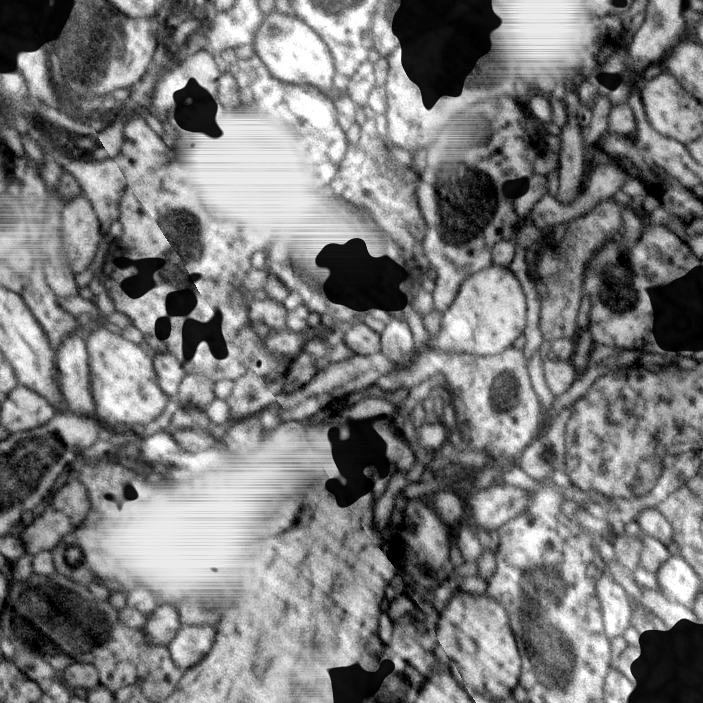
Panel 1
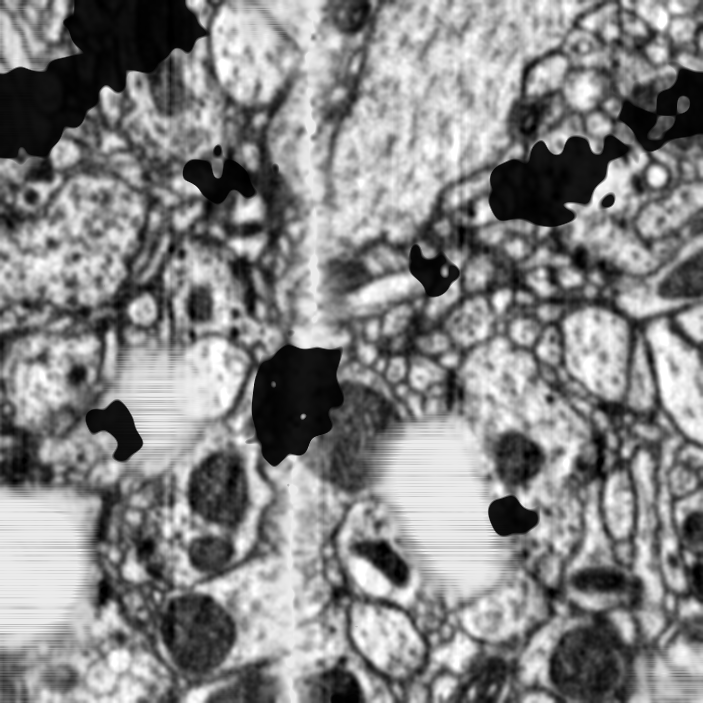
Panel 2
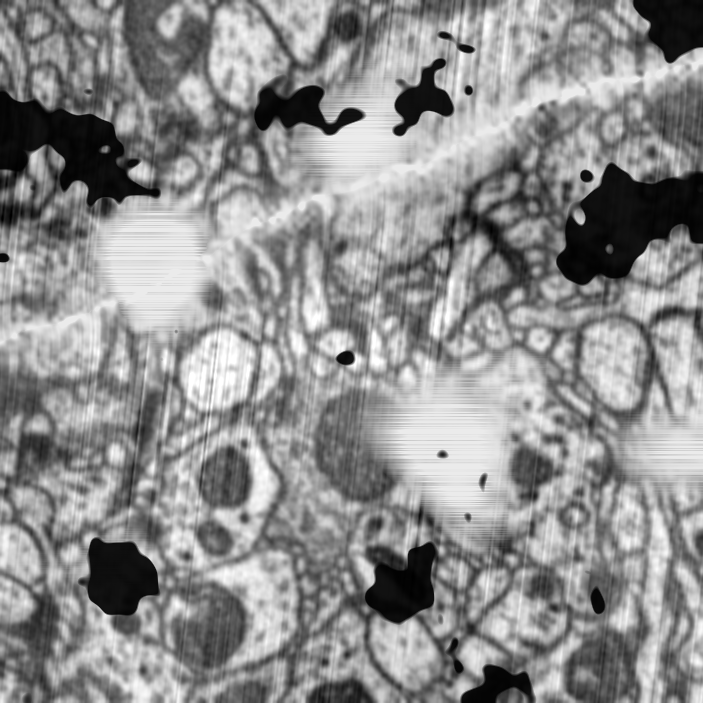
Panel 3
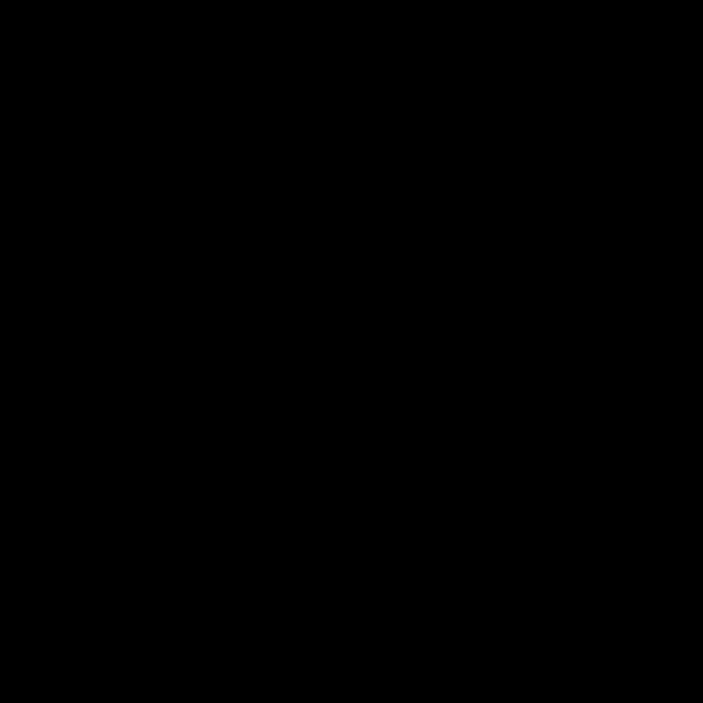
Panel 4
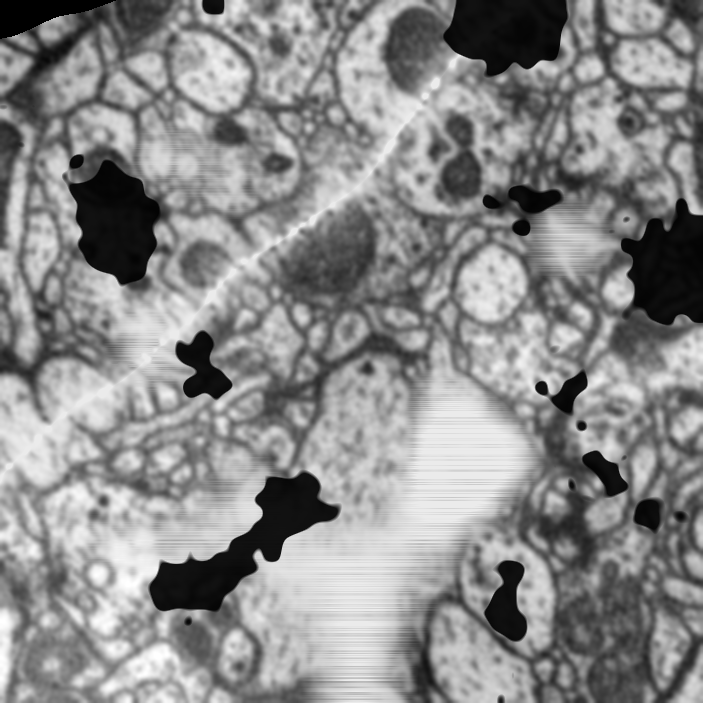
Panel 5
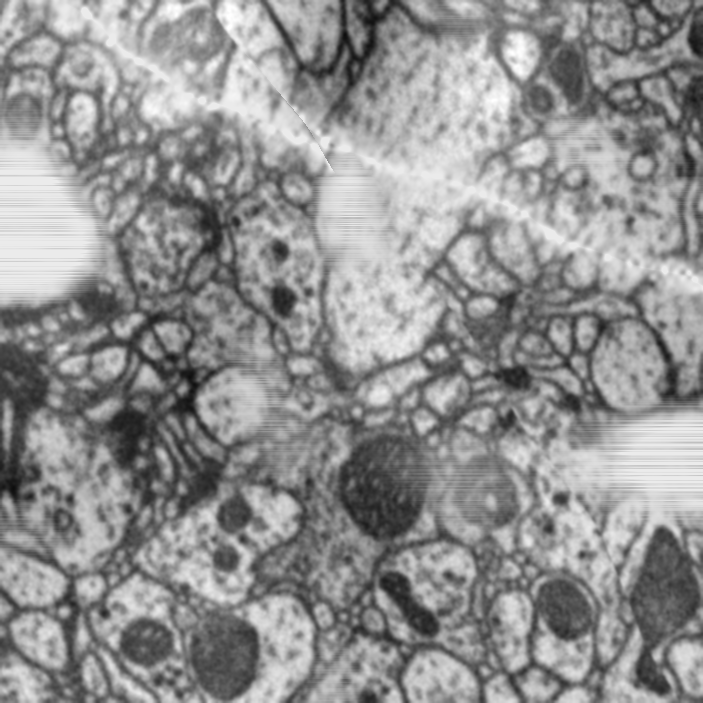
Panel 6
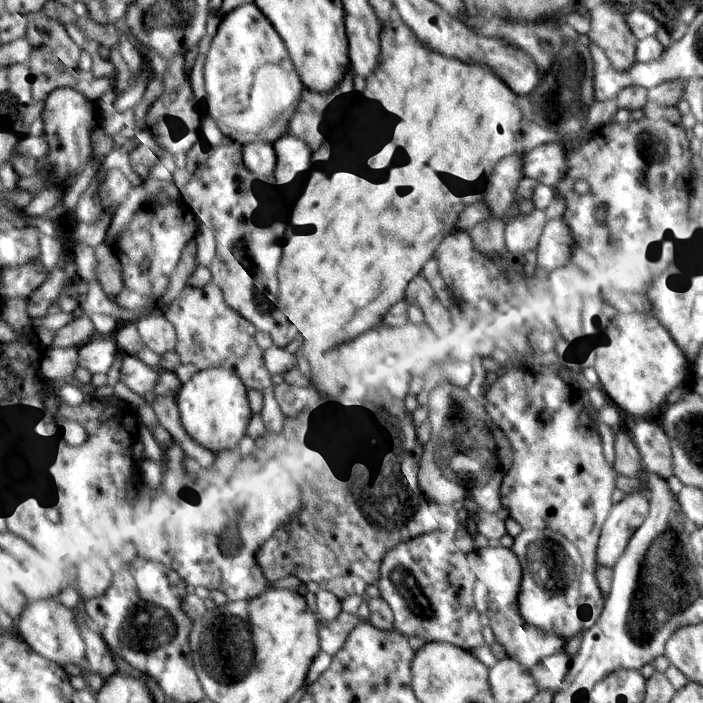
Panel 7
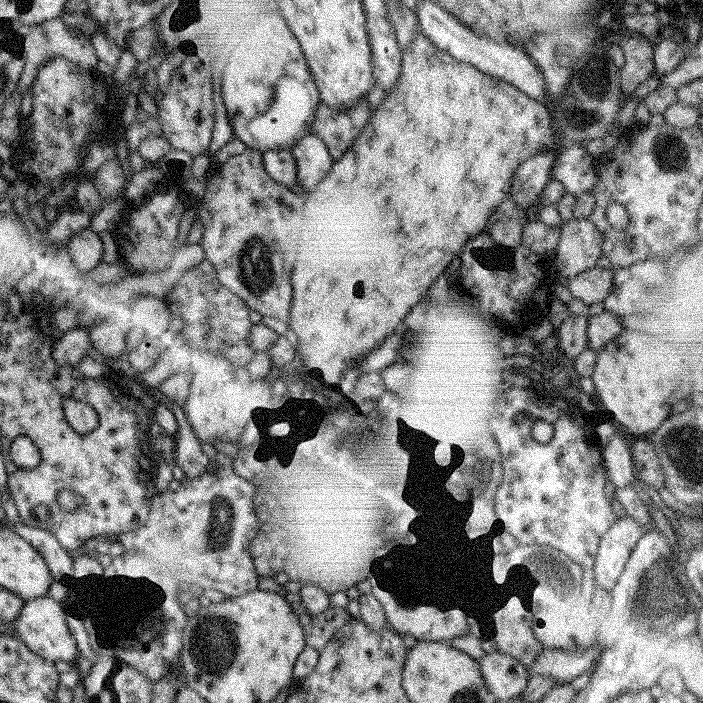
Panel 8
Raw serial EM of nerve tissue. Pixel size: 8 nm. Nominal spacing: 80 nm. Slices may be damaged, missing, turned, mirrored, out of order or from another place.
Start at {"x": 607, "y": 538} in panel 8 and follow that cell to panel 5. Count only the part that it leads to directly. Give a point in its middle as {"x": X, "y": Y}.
{"x": 41, "y": 244}

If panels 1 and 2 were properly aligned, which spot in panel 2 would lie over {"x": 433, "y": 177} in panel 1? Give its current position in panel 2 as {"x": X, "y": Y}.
{"x": 250, "y": 514}

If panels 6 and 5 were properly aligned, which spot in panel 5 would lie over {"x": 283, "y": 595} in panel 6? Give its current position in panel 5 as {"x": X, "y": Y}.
{"x": 380, "y": 126}

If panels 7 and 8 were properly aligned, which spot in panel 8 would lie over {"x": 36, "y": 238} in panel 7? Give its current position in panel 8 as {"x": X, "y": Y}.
{"x": 26, "y": 215}

